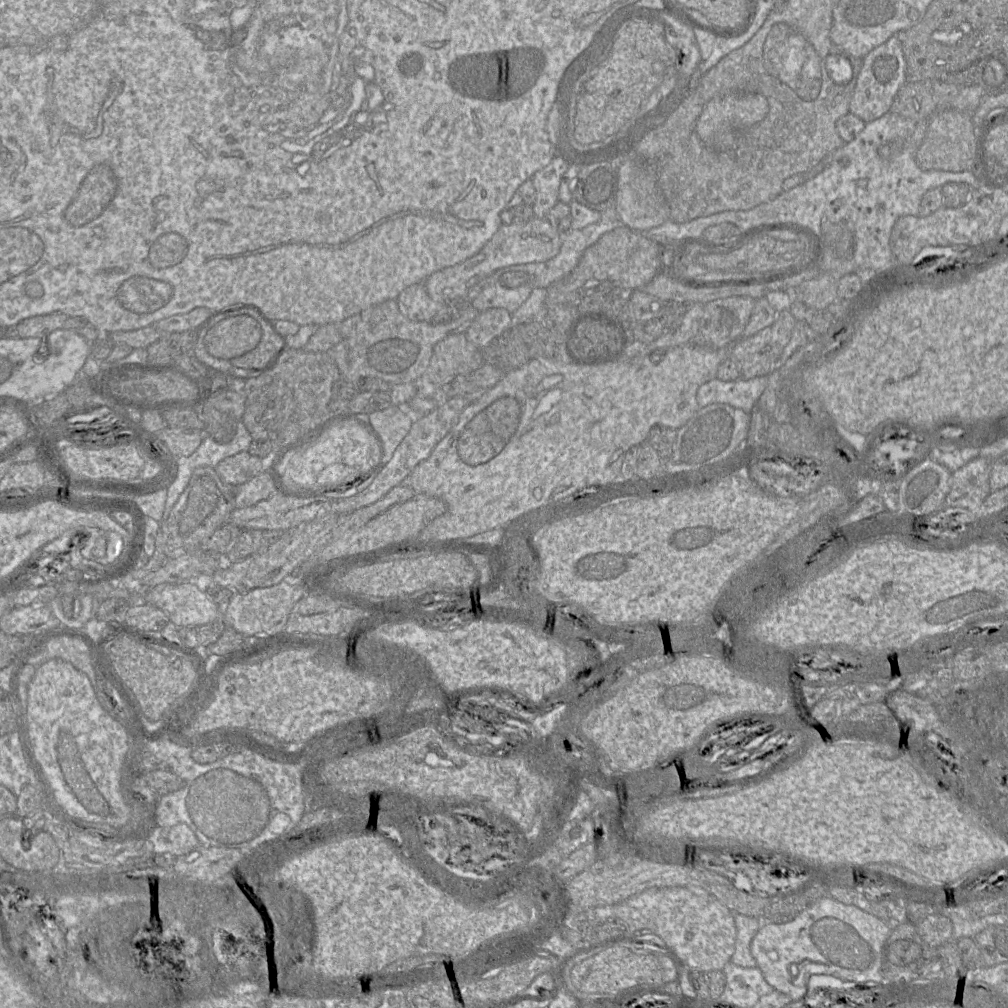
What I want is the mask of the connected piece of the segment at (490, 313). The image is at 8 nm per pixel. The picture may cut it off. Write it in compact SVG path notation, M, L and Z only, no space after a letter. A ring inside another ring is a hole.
M503 308L490 309L472 323L465 332L466 338L478 348L488 346L514 324L512 313Z

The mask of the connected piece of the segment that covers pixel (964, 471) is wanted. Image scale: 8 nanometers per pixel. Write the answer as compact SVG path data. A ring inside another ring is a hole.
M977 457L952 472L945 506L977 509L990 494L992 461Z

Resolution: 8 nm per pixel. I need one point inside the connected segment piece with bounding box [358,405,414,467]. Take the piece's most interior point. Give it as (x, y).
(391, 425)

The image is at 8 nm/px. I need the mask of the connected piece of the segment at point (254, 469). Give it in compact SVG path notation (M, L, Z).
M248 451L223 459L215 470L227 484L239 486L254 476L266 472L270 457L259 458Z

